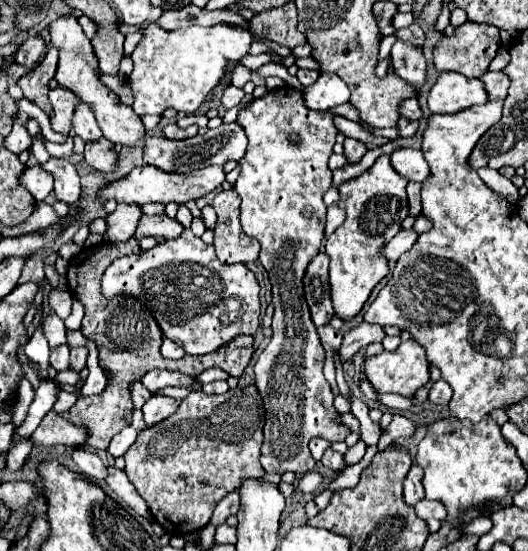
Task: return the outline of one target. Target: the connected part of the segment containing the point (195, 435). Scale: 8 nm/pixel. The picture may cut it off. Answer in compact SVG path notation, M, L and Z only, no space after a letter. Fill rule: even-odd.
M255 385L229 389L225 395L207 395L203 391L189 393L179 409L165 421L139 431L137 441L125 453L125 473L145 499L153 519L169 535L187 535L205 527L215 505L229 493L241 487L247 479L261 479L265 475L259 463L259 449L263 443L265 409Z

